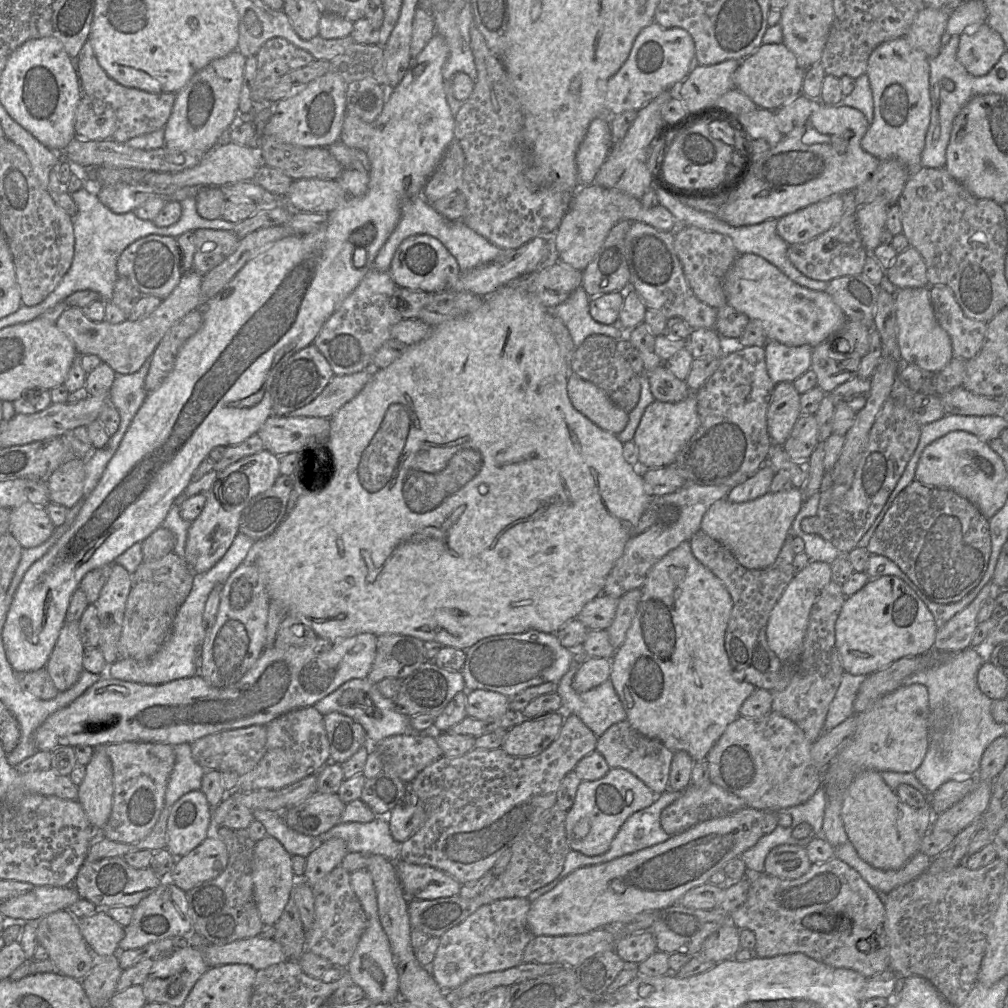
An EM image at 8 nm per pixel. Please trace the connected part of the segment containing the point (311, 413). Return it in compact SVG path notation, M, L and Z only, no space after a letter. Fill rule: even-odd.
M372 368L354 374L334 375L312 402L293 411L288 416L330 419L364 388L374 372L375 369Z

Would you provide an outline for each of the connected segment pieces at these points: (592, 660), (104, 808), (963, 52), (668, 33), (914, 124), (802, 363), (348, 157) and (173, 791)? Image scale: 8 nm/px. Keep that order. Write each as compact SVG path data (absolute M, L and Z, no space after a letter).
M588 657L574 675L572 686L578 693L595 688L609 679L612 671L611 660L603 657Z
M104 746L93 747L86 774L78 786L77 801L81 804L92 827L99 831L107 823L113 799L113 771Z
M984 23L959 35L957 59L973 76L987 74L1006 51L1001 35Z
M652 22L638 34L627 60L608 81L605 102L610 115L639 111L663 91L678 88L693 68L694 61L695 44L686 30L663 28Z
M899 37L878 45L868 58L866 74L873 96L873 120L861 139L861 148L881 162L896 158L914 172L921 167L921 155L930 122L929 58Z
M768 340L764 344L764 349L767 372L775 384L793 383L811 367L813 347L807 344L789 346L775 340Z
M340 139L325 148L342 166L337 182L348 196L364 195L368 189L371 170L366 153L346 146Z
M177 744L174 752L175 763L165 792L165 805L169 808L184 794L200 790L206 771L193 759L190 744Z

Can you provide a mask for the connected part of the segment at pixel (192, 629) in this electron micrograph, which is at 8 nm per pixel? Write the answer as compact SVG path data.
M238 533L230 548L215 566L207 572L194 574L192 589L176 613L167 640L156 654L144 661L118 659L107 667L104 677L140 684L158 685L198 674L201 647L206 636L203 615L209 594L215 586L223 585L230 574L244 563L254 543L255 541L249 536Z

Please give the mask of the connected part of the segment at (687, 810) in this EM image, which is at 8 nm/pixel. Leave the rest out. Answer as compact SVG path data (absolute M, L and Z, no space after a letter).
M709 782L707 785L695 787L689 785L678 800L662 810L660 823L662 829L670 836L681 833L686 829L715 818L724 817L746 807L743 799L727 792L721 787Z

